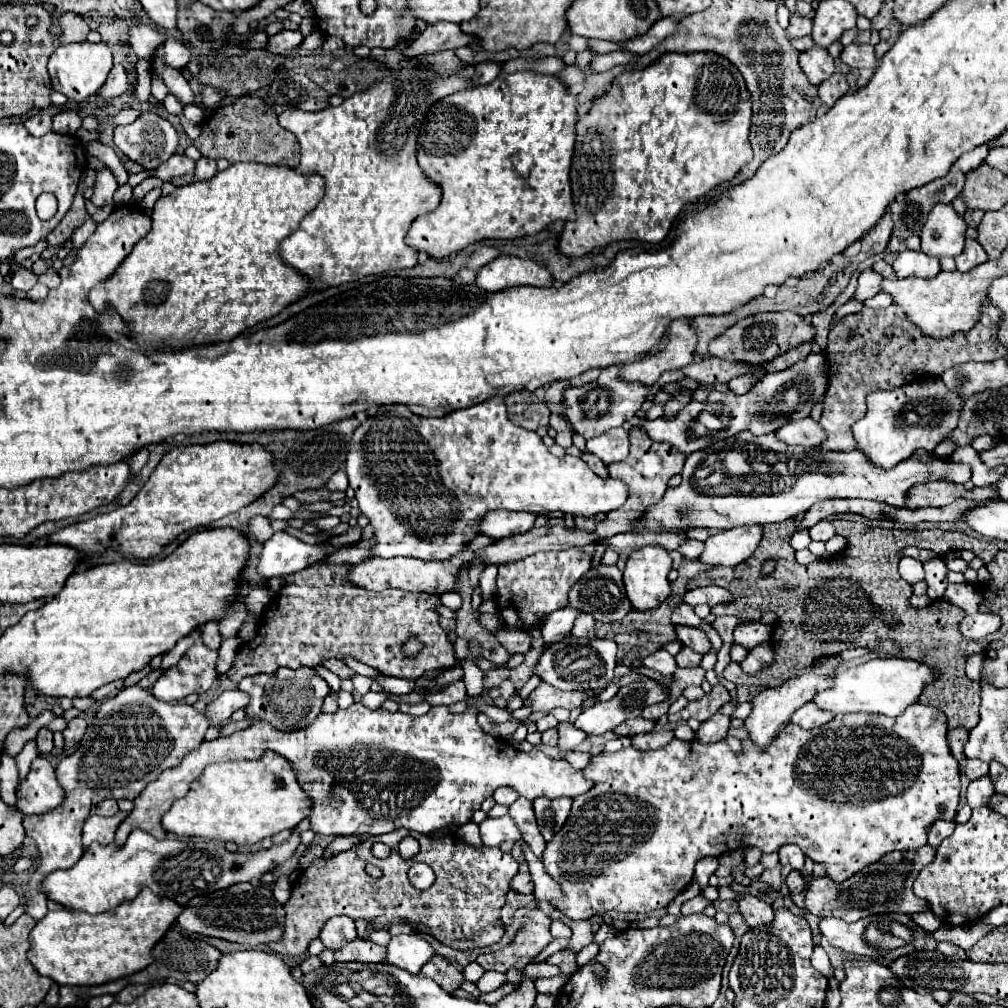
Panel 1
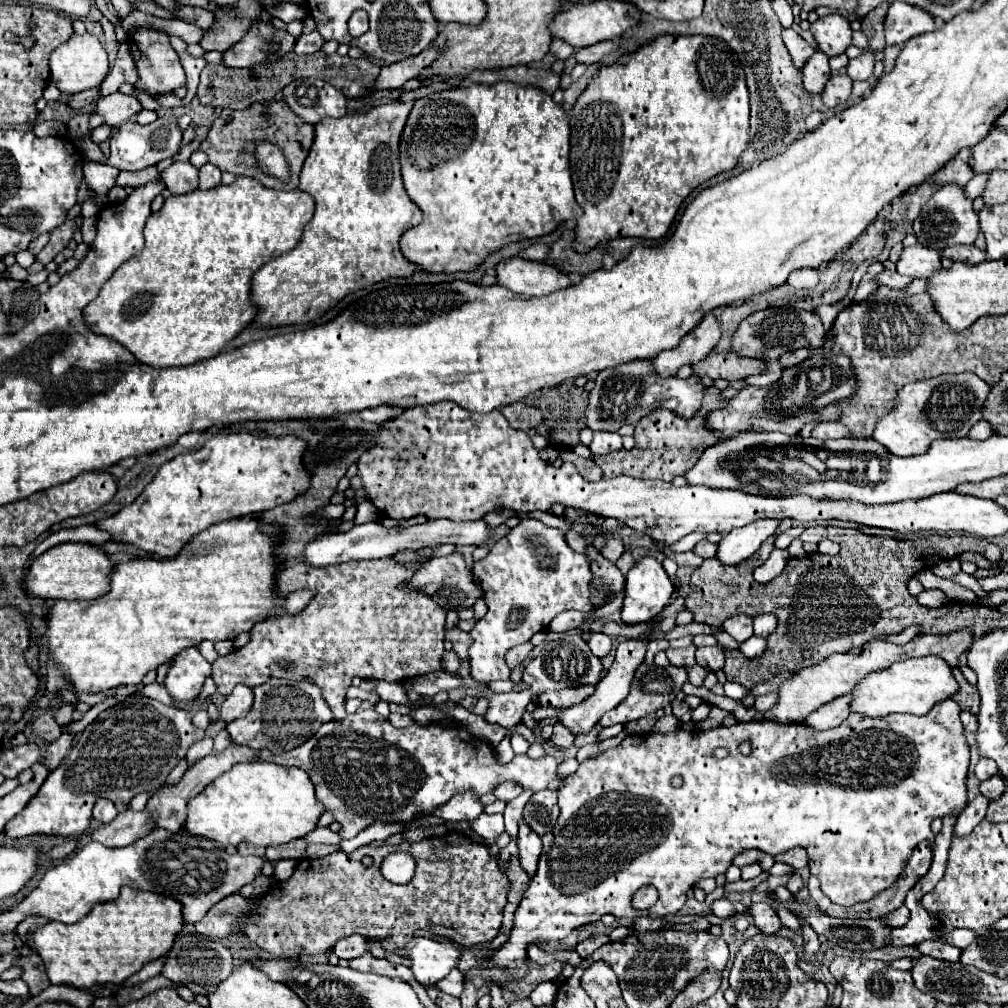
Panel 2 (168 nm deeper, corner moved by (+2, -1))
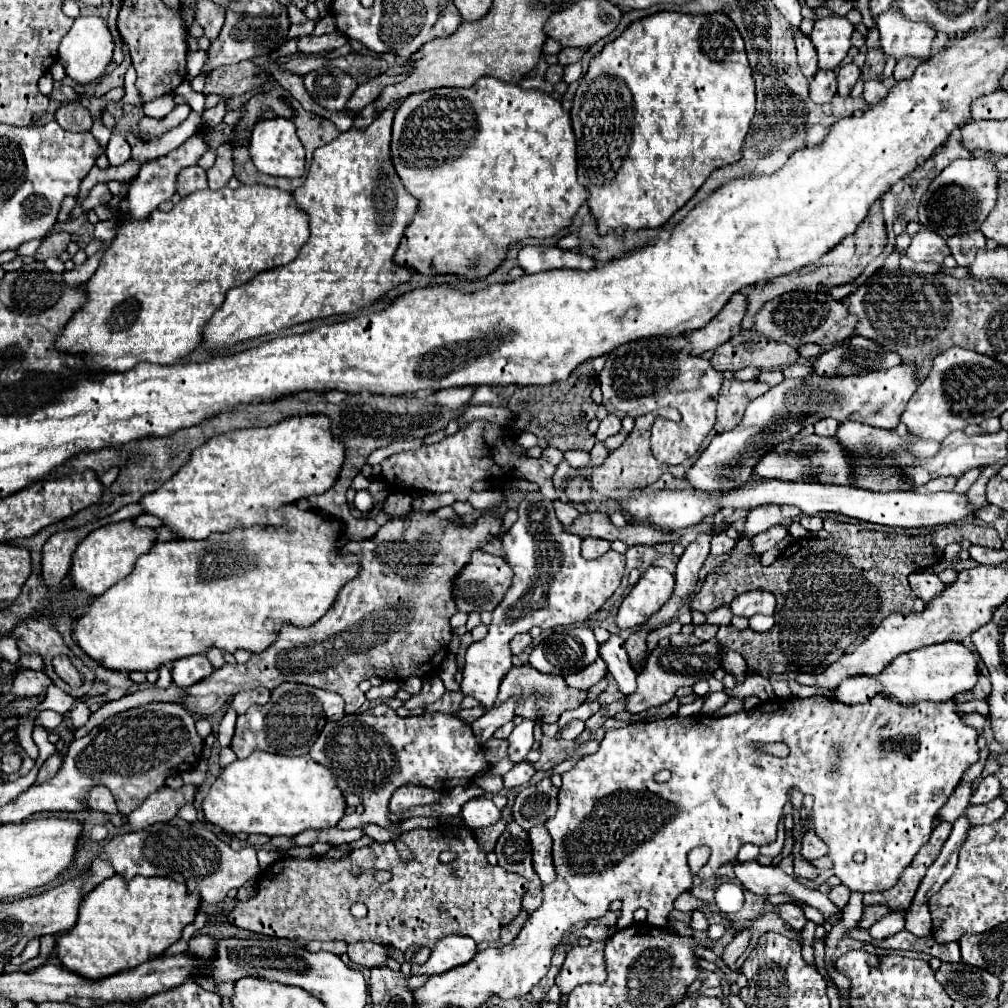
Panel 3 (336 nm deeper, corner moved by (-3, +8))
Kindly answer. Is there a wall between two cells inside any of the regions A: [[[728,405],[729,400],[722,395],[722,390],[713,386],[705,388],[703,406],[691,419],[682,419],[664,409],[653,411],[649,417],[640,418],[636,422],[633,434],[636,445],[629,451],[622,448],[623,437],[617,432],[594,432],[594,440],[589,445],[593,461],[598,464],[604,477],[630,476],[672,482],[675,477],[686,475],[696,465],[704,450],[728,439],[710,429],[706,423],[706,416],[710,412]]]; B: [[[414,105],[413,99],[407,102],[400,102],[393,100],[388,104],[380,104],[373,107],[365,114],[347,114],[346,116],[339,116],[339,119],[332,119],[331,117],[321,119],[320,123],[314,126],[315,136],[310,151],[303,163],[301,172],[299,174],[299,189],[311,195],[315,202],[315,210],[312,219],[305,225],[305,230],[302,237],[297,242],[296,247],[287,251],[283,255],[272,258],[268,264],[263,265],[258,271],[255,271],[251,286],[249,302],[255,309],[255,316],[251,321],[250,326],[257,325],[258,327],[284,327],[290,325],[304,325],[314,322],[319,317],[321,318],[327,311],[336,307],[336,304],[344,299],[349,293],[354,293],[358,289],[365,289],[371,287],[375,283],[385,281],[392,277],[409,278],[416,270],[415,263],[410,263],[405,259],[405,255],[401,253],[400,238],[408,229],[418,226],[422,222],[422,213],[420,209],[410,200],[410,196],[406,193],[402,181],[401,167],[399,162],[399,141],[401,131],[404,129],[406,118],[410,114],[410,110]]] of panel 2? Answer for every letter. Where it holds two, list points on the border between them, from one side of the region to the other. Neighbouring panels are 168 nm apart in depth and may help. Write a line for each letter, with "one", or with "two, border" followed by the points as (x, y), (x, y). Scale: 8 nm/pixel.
A: two, border (622, 448), (607, 453), (592, 457)
B: one

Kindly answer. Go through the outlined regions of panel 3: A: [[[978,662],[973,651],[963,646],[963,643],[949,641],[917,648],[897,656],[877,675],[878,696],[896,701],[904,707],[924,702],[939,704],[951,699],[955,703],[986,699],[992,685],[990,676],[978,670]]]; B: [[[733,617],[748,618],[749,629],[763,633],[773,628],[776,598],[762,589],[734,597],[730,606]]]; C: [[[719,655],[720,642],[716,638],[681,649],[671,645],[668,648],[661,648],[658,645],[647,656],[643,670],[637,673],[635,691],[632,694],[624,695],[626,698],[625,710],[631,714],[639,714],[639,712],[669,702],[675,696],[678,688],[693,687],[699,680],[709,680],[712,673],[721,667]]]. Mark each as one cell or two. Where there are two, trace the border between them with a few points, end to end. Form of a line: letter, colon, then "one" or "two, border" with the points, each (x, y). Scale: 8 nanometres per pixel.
A: two, border (978, 670), (976, 673), (977, 679), (972, 688), (960, 691), (954, 698)
B: two, border (773, 616), (756, 613), (748, 619)
C: one

